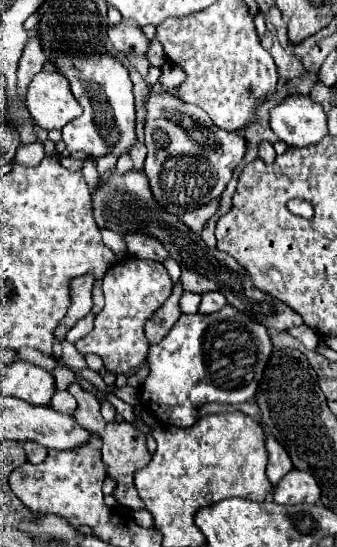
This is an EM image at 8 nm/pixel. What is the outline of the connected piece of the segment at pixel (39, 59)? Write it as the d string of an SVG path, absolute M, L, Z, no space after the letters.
M32 33L28 43L24 45L20 65L18 65L18 91L20 91L20 97L26 97L26 87L28 87L30 79L36 73L42 71L44 63L46 63L46 53L40 47L40 39L36 39L36 33Z

